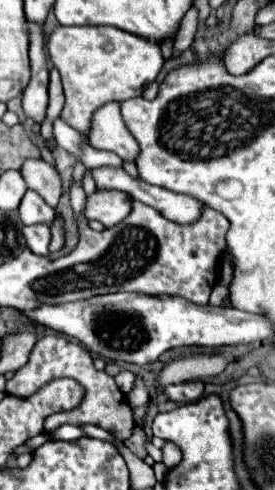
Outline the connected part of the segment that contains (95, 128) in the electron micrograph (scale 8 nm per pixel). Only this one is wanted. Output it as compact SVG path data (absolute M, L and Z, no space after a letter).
M109 101L101 105L91 119L89 127L89 143L97 149L107 149L117 153L121 159L135 159L139 153L139 145L123 123L117 101Z

